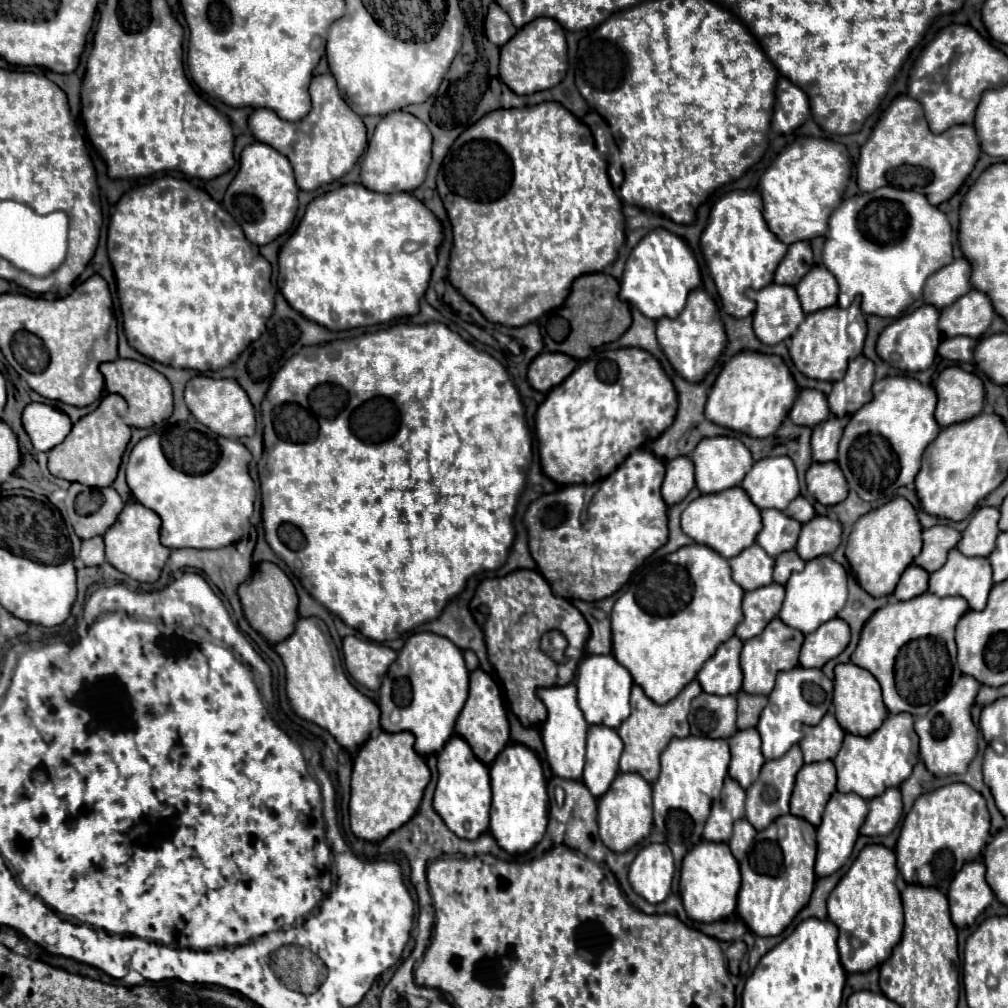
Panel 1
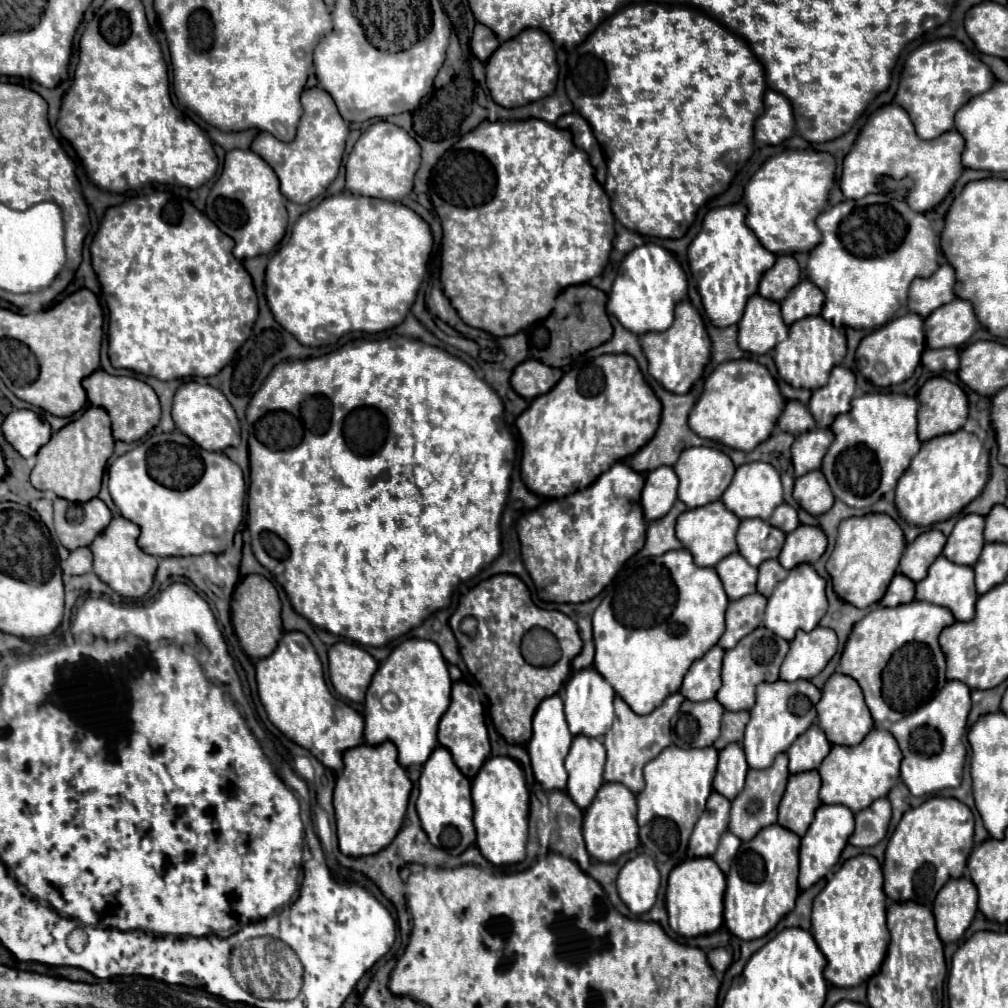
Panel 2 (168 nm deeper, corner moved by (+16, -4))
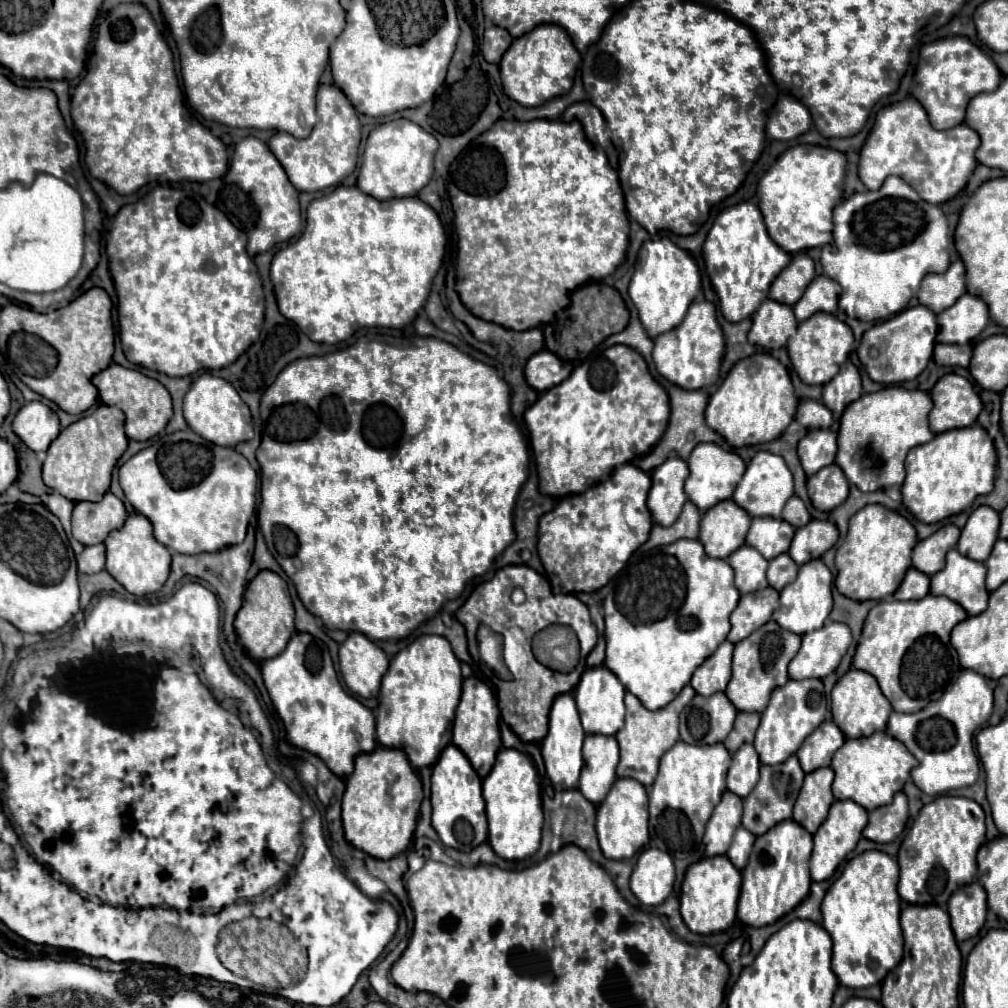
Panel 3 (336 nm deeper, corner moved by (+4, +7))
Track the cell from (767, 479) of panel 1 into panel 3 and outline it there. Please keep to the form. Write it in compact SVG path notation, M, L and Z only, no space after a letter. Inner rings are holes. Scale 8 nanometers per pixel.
M758 452L748 468L744 478L740 480L740 484L734 490L734 500L736 504L740 504L750 516L772 516L772 518L780 518L780 512L786 504L786 500L794 496L794 480L792 480L792 472L788 470L786 462L782 456L772 454L772 452Z

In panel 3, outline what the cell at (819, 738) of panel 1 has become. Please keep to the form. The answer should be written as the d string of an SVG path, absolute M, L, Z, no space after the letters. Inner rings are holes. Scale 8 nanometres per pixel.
M828 720L822 722L800 746L800 750L796 752L800 766L804 768L804 772L812 772L816 768L822 766L830 766L834 752L844 744L844 734L840 732L840 728Z

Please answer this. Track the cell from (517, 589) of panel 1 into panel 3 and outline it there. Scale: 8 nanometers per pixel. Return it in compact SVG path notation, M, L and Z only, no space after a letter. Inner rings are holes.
M520 564L520 566L504 566L494 574L492 580L482 582L480 586L476 586L476 590L470 594L468 602L456 612L456 618L466 628L468 648L470 648L470 654L472 654L474 662L480 662L478 644L476 644L478 624L482 622L482 624L490 626L494 632L502 634L502 638L504 638L504 660L506 660L506 666L510 668L514 678L506 682L506 680L500 680L500 678L492 676L492 680L496 684L500 714L502 714L504 722L518 734L520 740L524 740L524 742L540 742L548 732L548 712L550 712L552 700L560 692L572 692L576 688L582 672L586 670L582 660L596 646L596 626L590 620L588 608L572 594L554 594L544 576L540 576L530 566ZM514 588L522 588L526 592L526 602L520 604L520 606L516 606L510 600L510 594L512 594ZM550 624L568 624L580 636L582 660L568 674L552 672L550 668L544 668L544 664L540 664L532 656L532 650L530 650L532 636L538 630L542 630L542 628L546 628Z

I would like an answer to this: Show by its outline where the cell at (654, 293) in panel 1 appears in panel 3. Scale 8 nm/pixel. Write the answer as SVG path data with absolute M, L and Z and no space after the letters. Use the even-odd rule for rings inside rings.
M666 236L660 240L646 240L642 244L642 254L642 272L634 272L628 286L628 296L634 302L646 332L656 338L660 332L668 332L668 328L676 328L676 324L684 320L690 302L700 290L700 272L692 256Z

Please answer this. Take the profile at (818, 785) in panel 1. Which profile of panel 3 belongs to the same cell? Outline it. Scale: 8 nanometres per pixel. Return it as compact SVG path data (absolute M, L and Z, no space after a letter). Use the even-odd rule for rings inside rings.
M818 768L806 774L798 800L794 804L794 820L812 834L824 822L824 816L828 816L828 808L834 802L830 790L832 780L834 780L832 768Z

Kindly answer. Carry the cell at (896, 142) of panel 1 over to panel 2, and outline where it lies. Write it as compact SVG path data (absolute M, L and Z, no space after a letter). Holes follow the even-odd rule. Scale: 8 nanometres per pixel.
M884 105L862 127L852 151L844 159L844 173L840 179L842 193L848 199L862 199L870 193L882 193L892 199L904 199L914 211L926 213L934 209L954 187L964 171L960 155L964 151L964 137L958 131L922 141L908 113L896 105Z

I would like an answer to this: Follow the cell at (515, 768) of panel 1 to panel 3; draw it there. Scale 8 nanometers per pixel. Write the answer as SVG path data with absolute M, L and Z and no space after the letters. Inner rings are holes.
M502 748L496 756L492 772L482 782L482 794L488 816L488 844L494 848L494 852L506 860L522 860L536 854L540 848L544 816L540 786L532 760L514 748Z

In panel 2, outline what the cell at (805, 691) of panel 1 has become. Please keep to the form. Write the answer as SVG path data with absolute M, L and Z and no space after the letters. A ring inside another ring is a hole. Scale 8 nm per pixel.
M776 681L758 685L758 701L750 711L750 723L746 725L746 735L742 741L746 761L752 769L764 769L774 763L778 753L784 753L814 721L816 703L820 701L820 691L810 681Z

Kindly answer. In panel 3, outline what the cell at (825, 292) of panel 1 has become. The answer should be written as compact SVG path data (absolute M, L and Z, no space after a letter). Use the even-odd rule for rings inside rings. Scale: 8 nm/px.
M816 276L804 296L792 306L798 320L806 320L814 312L836 312L838 308L838 296L840 296L840 284L836 284L828 276Z

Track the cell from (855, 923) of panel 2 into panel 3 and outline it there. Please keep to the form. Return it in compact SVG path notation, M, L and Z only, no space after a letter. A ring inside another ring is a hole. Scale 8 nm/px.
M868 850L852 858L846 864L840 878L826 892L822 902L822 916L824 916L822 926L834 942L832 970L836 972L840 984L850 988L866 988L866 986L878 984L900 962L900 956L904 954L904 940L900 932L902 902L896 892L896 884L898 884L898 862L880 850Z

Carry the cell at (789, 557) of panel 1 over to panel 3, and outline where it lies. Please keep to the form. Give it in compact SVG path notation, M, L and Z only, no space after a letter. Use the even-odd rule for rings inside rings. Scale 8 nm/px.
M780 554L770 560L768 584L776 590L782 590L786 584L790 584L796 578L796 572L798 572L798 564L788 554Z

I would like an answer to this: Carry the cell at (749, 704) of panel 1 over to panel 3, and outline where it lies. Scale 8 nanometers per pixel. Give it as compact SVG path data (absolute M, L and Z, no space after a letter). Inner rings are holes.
M738 712L734 728L728 734L728 738L724 740L724 746L728 748L728 752L736 752L736 748L740 748L740 744L752 742L758 724L760 724L758 712Z

